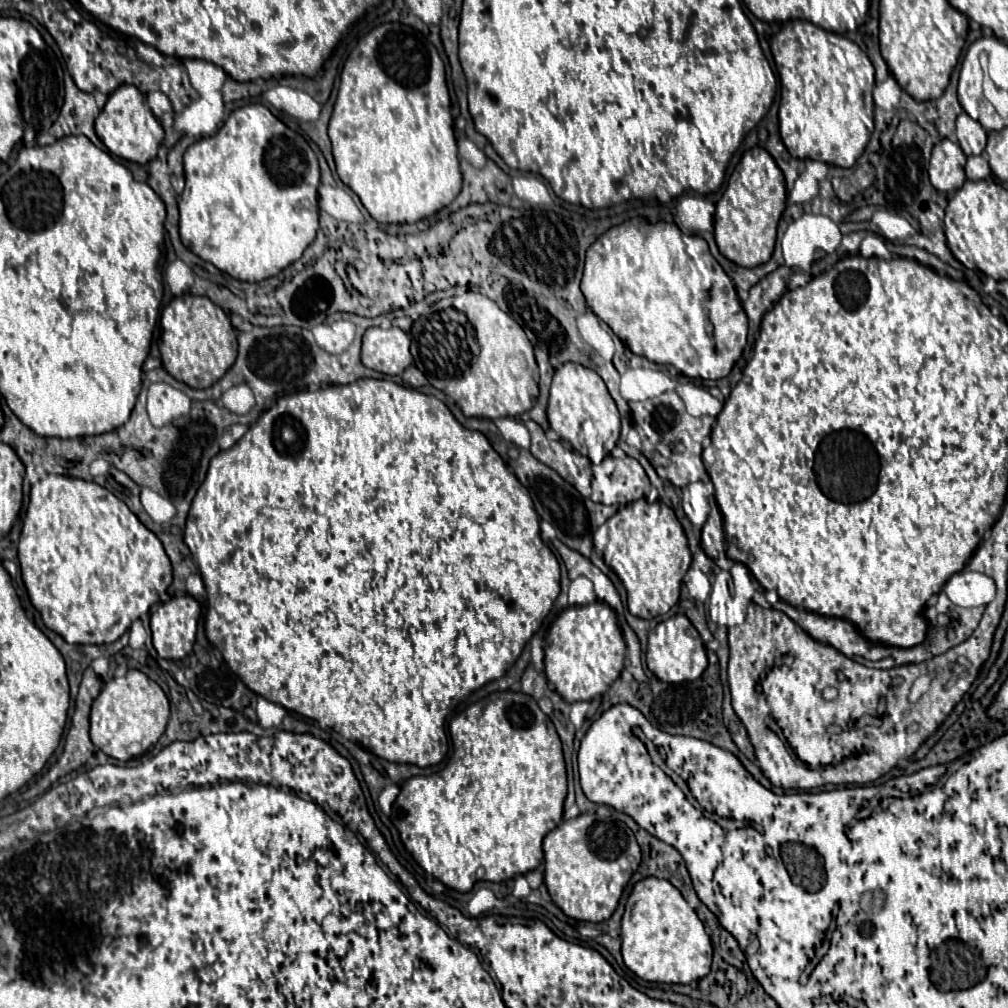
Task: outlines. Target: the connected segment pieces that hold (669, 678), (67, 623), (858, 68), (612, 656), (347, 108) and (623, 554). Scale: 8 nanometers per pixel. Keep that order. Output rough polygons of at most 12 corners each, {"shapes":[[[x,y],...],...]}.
{"shapes":[[[683,614],[649,632],[647,668],[663,682],[697,680],[707,654]],[[95,482],[31,488],[17,561],[69,644],[115,642],[171,584]],[[805,20],[770,42],[795,158],[851,168],[873,130],[875,70]],[[566,608],[545,674],[567,700],[607,692],[625,664],[615,612]],[[377,26],[343,66],[336,171],[377,222],[463,182],[445,66]],[[637,500],[593,534],[633,616],[677,604],[691,566],[667,504]]]}

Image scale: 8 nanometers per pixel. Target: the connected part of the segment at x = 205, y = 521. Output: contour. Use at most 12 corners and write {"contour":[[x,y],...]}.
{"contour":[[391,380],[279,398],[185,526],[255,694],[433,766],[559,594]]}

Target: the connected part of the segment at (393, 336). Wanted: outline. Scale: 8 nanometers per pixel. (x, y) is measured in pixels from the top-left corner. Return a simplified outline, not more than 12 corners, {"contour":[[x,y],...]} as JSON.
{"contour":[[367,328],[361,362],[395,376],[411,362],[399,328]]}

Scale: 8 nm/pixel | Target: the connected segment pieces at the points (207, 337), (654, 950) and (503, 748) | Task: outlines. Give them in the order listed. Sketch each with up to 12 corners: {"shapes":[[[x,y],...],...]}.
{"shapes":[[[207,296],[161,312],[161,360],[191,388],[237,358],[237,332]],[[667,880],[635,884],[623,962],[641,980],[689,984],[711,938]],[[523,692],[457,714],[453,756],[391,820],[469,892],[535,870],[561,740]]]}

